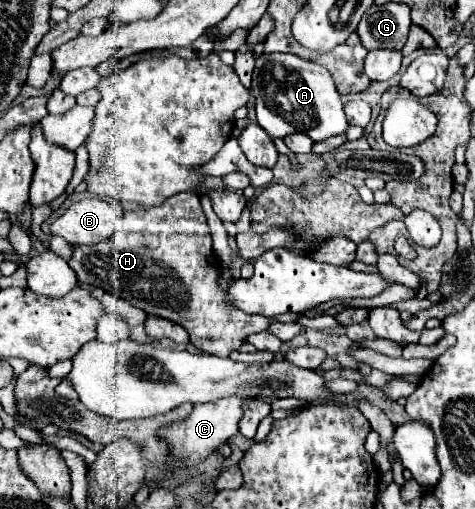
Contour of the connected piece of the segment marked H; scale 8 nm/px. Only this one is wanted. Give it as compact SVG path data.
M183 192L175 194L173 198L167 198L161 206L155 208L135 208L123 214L123 222L119 230L97 244L91 246L77 246L69 266L75 270L77 280L95 288L103 288L105 292L127 300L129 304L145 310L151 316L167 318L179 326L183 326L189 332L191 344L199 352L207 352L213 356L227 358L233 350L239 350L239 346L247 340L247 336L267 330L267 326L273 320L267 320L265 316L249 316L241 314L241 310L229 310L223 302L225 292L217 286L219 266L213 256L211 246L211 234L207 226L207 218L203 214L199 196L195 192Z

